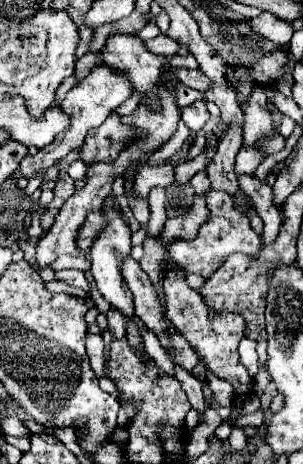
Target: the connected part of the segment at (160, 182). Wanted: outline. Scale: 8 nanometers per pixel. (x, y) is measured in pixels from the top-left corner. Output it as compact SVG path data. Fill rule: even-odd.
M170 164L162 166L146 166L136 174L134 180L134 194L138 200L148 200L148 194L154 186L170 186L174 180L174 172Z

